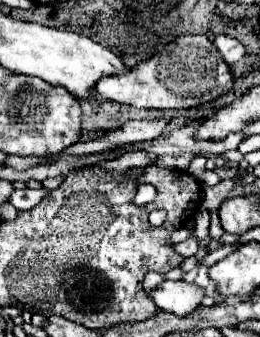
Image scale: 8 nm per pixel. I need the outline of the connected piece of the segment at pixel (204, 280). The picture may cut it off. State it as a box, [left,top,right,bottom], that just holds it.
[194,266,218,300]

